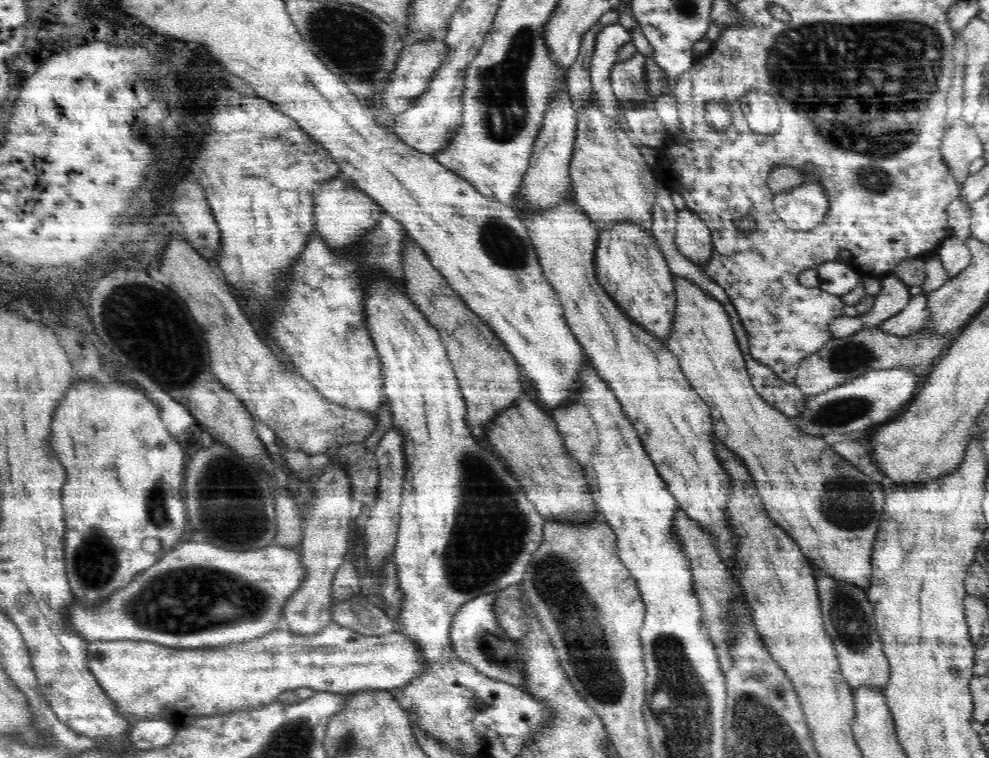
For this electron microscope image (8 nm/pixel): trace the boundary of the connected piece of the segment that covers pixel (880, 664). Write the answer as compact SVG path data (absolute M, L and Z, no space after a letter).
M815 568L812 575L816 579L824 628L834 641L836 656L846 683L853 691L858 691L860 687L872 687L882 693L889 682L890 665L877 633L875 612L866 591L817 572Z

